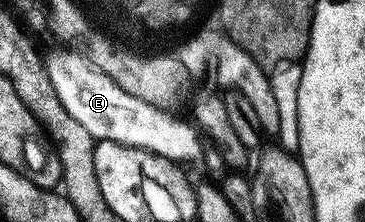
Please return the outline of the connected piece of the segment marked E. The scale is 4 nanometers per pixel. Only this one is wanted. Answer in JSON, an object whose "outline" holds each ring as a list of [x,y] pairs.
{"outline":[[[54,47],[49,54],[45,54],[43,63],[65,110],[79,120],[96,141],[119,142],[179,163],[188,163],[192,155],[196,155],[196,149],[204,149],[199,130],[192,123],[191,126],[178,121],[167,110],[152,107],[150,103],[129,95],[95,68],[85,54],[78,61],[62,61],[62,47]]]}

